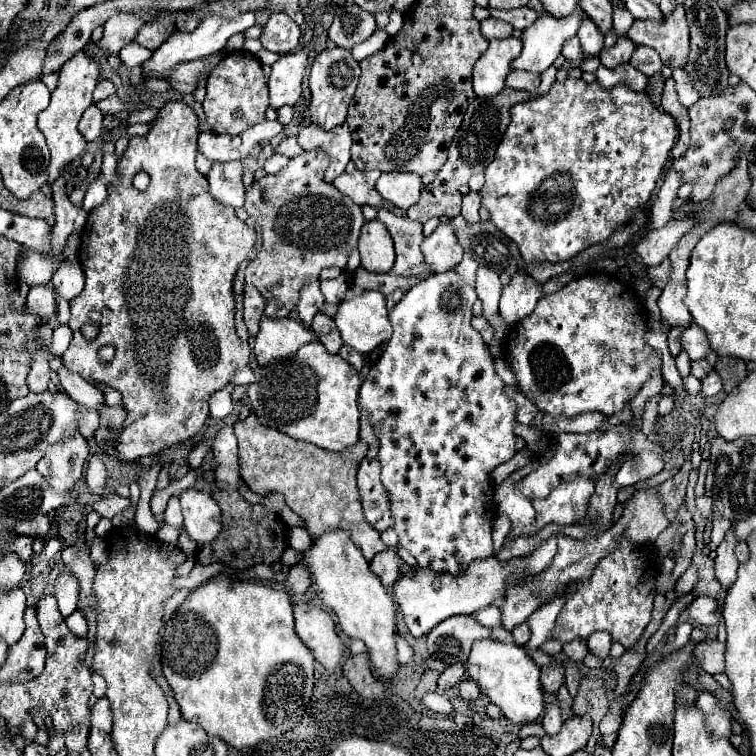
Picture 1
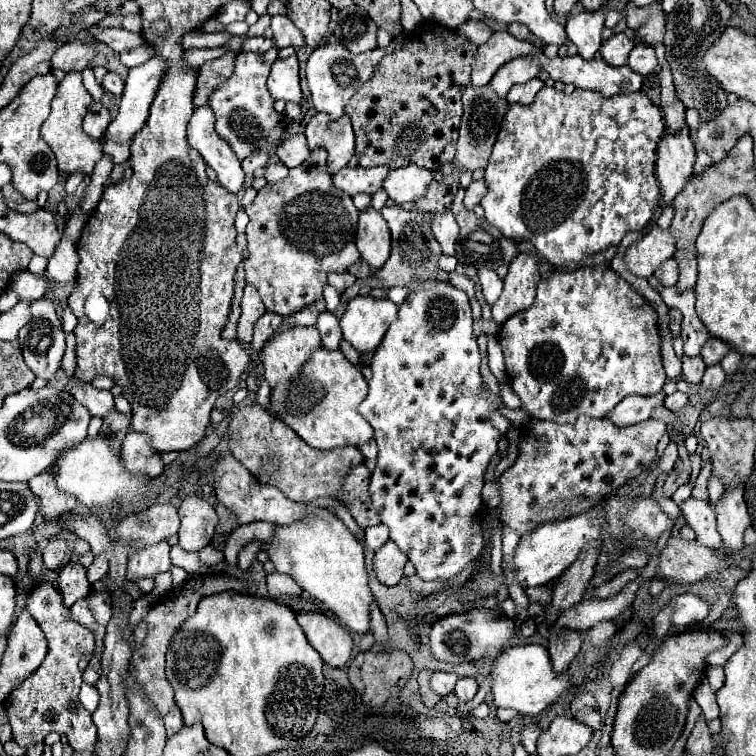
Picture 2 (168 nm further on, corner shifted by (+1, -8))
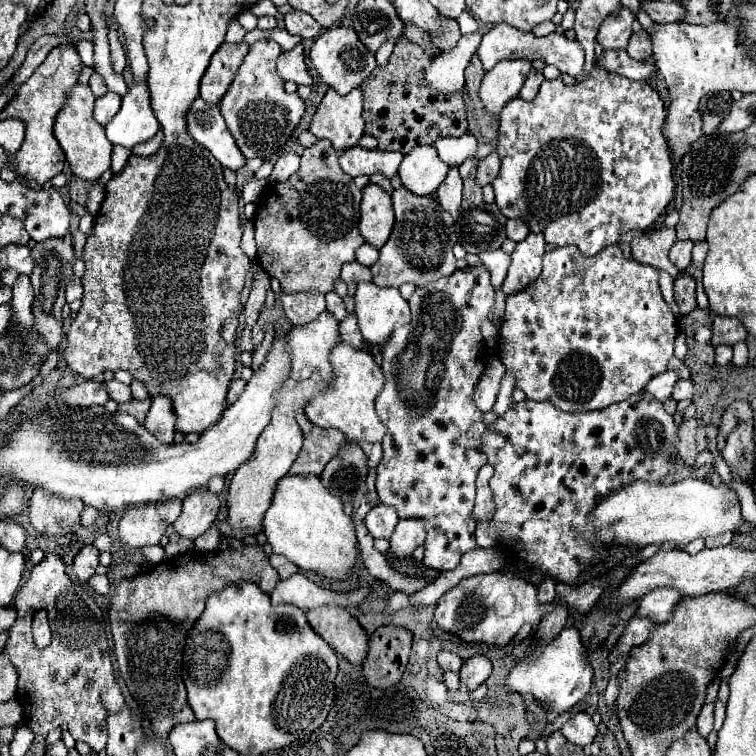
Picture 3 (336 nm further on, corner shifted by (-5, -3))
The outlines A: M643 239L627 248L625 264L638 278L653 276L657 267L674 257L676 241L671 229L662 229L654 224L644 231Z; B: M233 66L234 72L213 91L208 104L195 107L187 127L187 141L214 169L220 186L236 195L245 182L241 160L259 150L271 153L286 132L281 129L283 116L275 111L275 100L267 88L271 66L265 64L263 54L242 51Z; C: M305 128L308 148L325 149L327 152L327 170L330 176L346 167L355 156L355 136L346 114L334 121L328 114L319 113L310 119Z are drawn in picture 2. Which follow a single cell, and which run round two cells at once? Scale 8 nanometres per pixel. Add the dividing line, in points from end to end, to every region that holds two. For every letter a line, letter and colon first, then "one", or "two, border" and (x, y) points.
A: one
B: two, border (206, 104), (214, 115), (215, 132), (241, 159)
C: one

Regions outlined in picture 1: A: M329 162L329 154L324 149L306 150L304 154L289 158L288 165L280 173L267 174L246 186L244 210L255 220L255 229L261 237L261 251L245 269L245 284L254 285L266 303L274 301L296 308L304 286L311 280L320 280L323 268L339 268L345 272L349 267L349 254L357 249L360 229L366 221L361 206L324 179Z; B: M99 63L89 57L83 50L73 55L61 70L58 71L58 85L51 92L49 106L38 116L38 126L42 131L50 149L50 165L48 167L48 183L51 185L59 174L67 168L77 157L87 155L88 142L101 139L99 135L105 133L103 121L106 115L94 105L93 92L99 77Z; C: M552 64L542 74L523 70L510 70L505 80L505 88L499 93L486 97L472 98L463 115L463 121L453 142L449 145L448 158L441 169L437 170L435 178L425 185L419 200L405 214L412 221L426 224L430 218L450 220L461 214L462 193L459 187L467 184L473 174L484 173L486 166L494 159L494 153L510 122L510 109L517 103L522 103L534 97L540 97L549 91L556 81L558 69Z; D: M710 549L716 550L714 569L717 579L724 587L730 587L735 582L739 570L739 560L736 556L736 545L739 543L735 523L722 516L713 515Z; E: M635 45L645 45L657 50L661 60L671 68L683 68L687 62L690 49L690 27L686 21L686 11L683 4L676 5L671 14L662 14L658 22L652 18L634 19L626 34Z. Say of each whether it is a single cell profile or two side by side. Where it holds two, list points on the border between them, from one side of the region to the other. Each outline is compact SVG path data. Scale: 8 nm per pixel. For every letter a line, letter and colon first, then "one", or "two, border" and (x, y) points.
A: one
B: two, border (93, 104), (81, 114), (77, 123), (79, 132), (87, 142)
C: two, border (542, 74), (540, 83), (532, 92), (506, 87)
D: two, border (733, 523), (726, 530), (716, 550)
E: one

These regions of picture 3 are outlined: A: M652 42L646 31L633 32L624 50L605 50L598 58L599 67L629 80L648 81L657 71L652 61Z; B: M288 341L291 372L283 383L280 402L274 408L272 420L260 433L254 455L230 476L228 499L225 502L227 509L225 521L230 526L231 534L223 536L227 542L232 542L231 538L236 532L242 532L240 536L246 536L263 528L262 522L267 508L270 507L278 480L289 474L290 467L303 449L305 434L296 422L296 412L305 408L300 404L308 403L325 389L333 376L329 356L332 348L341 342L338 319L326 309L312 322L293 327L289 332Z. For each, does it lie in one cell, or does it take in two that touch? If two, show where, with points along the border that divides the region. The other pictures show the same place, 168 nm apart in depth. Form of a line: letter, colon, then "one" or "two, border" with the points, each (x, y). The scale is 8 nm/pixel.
A: two, border (625, 49), (636, 59), (651, 60)
B: one

